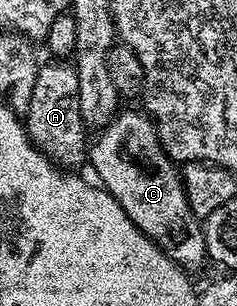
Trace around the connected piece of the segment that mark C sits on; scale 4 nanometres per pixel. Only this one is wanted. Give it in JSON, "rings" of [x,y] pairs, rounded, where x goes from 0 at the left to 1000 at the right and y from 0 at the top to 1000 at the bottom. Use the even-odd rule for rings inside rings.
{"rings":[[[515,353],[506,366],[489,373],[468,399],[422,425],[405,441],[409,451],[388,451],[384,471],[367,487],[367,526],[371,536],[392,536],[392,552],[409,562],[409,578],[422,601],[485,647],[502,663],[502,676],[519,676],[519,690],[536,690],[536,703],[570,729],[570,742],[586,742],[603,758],[624,768],[629,778],[662,797],[671,814],[684,814],[692,827],[722,843],[726,853],[747,856],[751,866],[776,873],[785,882],[814,886],[827,866],[869,863],[873,830],[865,824],[865,752],[857,745],[852,725],[819,712],[814,696],[797,686],[797,654],[781,634],[781,605],[764,595],[764,552],[734,533],[734,526],[713,516],[705,493],[679,474],[679,458],[662,438],[662,415],[646,405],[646,386],[629,379],[624,369],[599,363],[591,353],[578,356],[527,356]]]}

